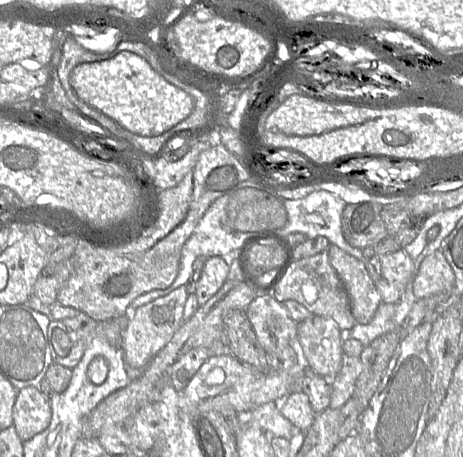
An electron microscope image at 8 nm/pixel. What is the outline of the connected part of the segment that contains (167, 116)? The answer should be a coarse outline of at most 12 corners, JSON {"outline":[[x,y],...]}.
{"outline":[[121,51],[78,64],[81,100],[140,136],[188,118],[191,95]]}

